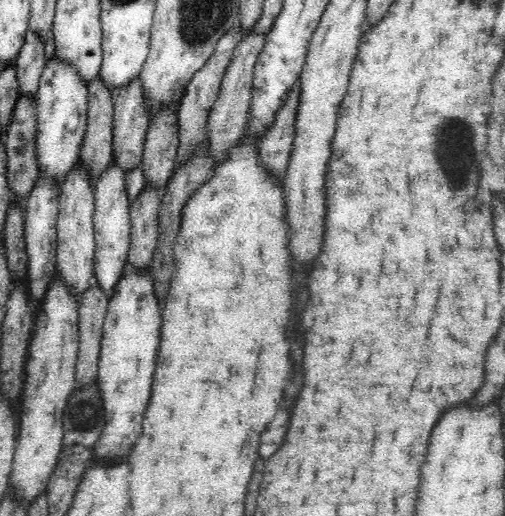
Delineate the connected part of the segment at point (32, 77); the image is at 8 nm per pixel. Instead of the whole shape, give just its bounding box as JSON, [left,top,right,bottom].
[16,27,47,97]

